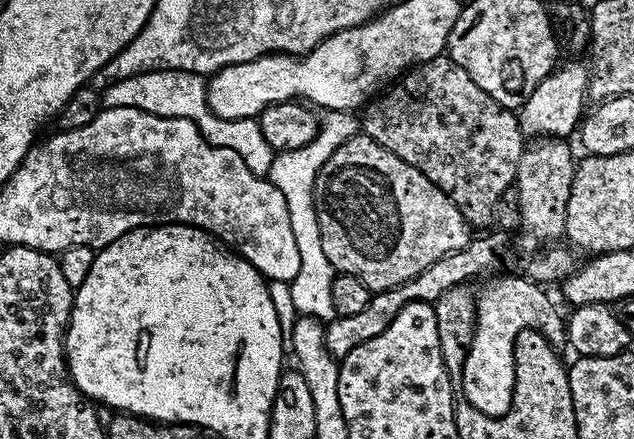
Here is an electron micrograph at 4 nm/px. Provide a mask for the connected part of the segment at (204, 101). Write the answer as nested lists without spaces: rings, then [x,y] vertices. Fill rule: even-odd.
[[[154,70],[146,74],[134,74],[134,78],[122,78],[103,89],[104,108],[133,108],[146,114],[158,114],[162,118],[186,118],[198,126],[202,138],[208,144],[234,150],[255,176],[267,177],[272,165],[273,150],[262,136],[259,119],[227,120],[218,118],[208,105],[208,85],[205,77],[186,70]]]

